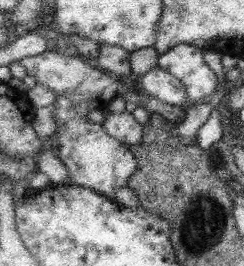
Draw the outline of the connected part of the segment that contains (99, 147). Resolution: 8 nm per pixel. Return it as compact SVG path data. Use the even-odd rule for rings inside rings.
M46 51L20 63L27 69L27 75L35 77L37 84L49 87L57 95L57 101L53 103L53 119L58 127L56 133L59 140L57 157L67 167L70 182L91 188L114 201L116 191L127 185L129 177L135 173L137 162L128 145L107 135L101 125L90 124L86 117L90 110L104 109L113 97L122 92L120 80L75 52Z

